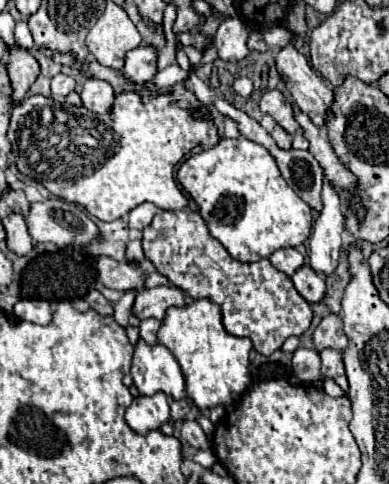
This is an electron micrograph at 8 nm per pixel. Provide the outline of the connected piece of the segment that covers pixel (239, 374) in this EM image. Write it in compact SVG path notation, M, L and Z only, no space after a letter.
M195 300L183 308L167 310L159 342L177 358L185 378L185 392L201 410L231 406L251 384L251 340L229 334L221 322L221 308L211 300Z

